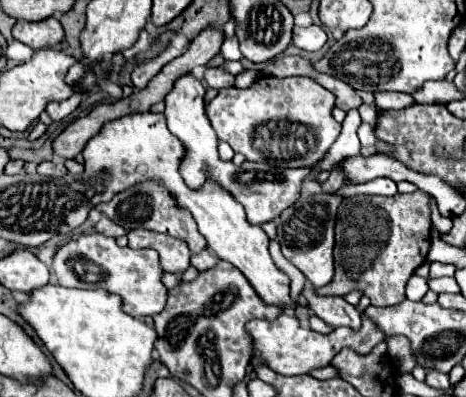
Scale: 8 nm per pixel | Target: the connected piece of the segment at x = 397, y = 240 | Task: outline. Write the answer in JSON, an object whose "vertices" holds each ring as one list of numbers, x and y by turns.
{"vertices":[[423,191,415,193,397,193,393,197,381,195,355,195,343,201,337,213,335,225,335,277,329,285,315,289,319,295,347,295,351,291,361,291,371,299,371,305,385,307,397,305,405,299,405,287,409,277,415,273,417,267,423,265,429,243,429,197]]}

